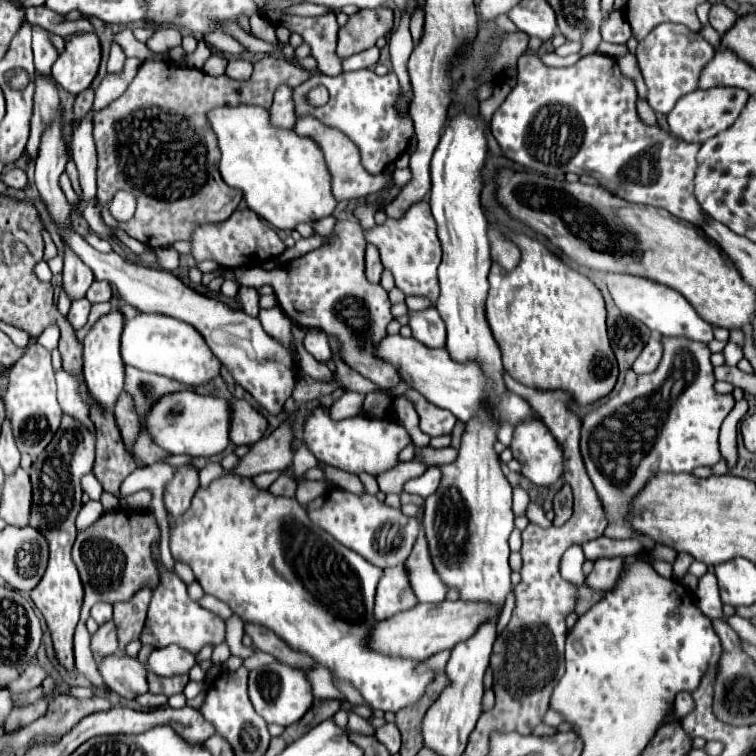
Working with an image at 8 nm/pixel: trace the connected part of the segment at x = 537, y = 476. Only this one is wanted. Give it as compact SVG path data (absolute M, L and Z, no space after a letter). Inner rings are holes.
M540 419L516 427L510 447L522 463L522 475L532 483L550 487L564 475L564 451Z

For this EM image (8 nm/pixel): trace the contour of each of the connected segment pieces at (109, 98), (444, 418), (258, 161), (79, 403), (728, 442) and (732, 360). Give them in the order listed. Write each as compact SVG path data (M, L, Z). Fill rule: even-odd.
M126 59L124 71L120 75L106 75L102 79L102 83L98 85L98 89L94 91L96 93L96 97L94 97L94 111L100 111L106 105L110 105L112 101L116 101L126 91L128 83L136 75L138 67L140 67L138 59Z
M410 389L406 397L414 403L418 415L420 415L420 429L430 437L448 435L456 423L456 417L450 411L444 411L432 403L428 403L418 391Z
M254 105L240 107L216 107L206 113L206 119L218 139L218 147L222 151L220 159L220 175L226 185L242 191L246 205L266 219L270 225L278 229L294 229L298 223L312 223L316 219L328 217L336 199L330 193L330 179L324 163L324 153L320 145L316 145L310 137L300 137L290 129L280 129L270 123L270 111Z
M58 369L56 371L56 383L58 383L58 403L62 411L76 421L80 421L92 435L96 435L94 423L88 413L88 403L80 395L80 377L72 371Z
M736 401L734 411L722 423L722 431L720 431L720 453L728 461L730 467L734 467L736 459L738 459L738 451L736 451L736 427L738 427L738 421L746 415L746 411L748 411L746 401Z
M728 341L726 343L726 347L724 347L724 359L726 359L726 365L730 365L730 367L736 367L738 365L738 361L744 357L742 355L742 349L736 345L736 343L732 343L732 341Z

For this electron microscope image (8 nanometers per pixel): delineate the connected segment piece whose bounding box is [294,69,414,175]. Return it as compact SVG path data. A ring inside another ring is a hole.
M360 69L352 73L340 73L336 77L328 77L322 73L316 73L308 83L302 83L294 89L296 99L296 111L298 115L312 115L326 127L336 127L342 131L360 151L362 167L370 175L378 175L384 167L394 163L398 155L402 155L408 149L408 141L414 135L412 131L412 119L398 117L396 113L396 99L400 93L398 77L396 73L388 71L388 75L380 77L370 69ZM324 85L330 91L330 101L322 107L314 107L308 103L310 89Z

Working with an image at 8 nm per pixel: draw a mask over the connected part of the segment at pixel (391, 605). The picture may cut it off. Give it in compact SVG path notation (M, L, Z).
M404 565L384 569L384 577L380 579L378 593L376 593L376 609L374 609L376 619L384 621L400 611L412 609L416 603L418 599L408 583Z

